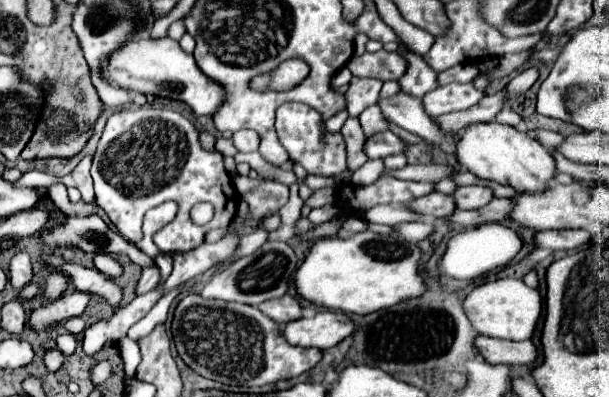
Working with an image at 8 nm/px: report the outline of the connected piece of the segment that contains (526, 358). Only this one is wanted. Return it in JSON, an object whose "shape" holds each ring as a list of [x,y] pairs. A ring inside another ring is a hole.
{"shape":[[[476,335],[476,349],[488,363],[504,363],[504,365],[528,365],[536,359],[536,349],[532,341],[508,341],[486,335]]]}

